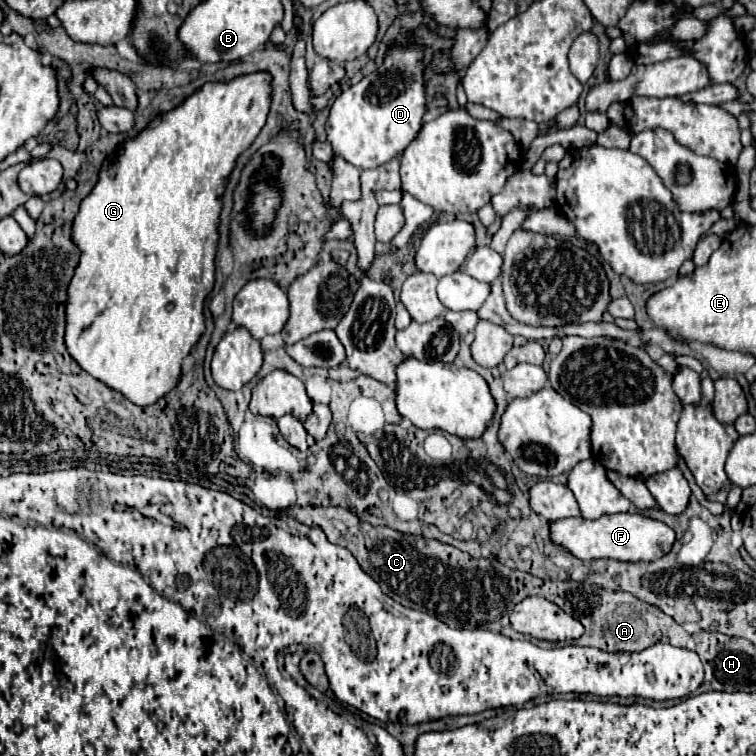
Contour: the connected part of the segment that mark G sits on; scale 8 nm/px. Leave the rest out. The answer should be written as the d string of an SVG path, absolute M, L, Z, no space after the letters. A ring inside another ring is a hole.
M255 72L241 78L233 78L233 82L225 84L205 84L199 92L189 96L181 106L175 110L155 118L135 140L125 142L117 156L109 162L105 162L97 186L91 190L91 194L81 202L79 214L73 222L73 242L81 248L81 262L75 270L75 276L69 284L69 302L67 302L67 330L65 330L65 344L69 354L77 360L77 364L95 376L97 380L105 382L109 388L125 394L133 404L149 406L157 402L157 398L165 396L169 390L173 390L181 378L181 360L191 352L191 348L197 344L199 336L205 332L205 298L211 294L215 284L215 254L219 246L219 216L221 216L221 196L225 192L225 184L229 174L235 168L235 160L239 154L243 154L257 134L261 132L269 104L271 104L271 76L267 72Z

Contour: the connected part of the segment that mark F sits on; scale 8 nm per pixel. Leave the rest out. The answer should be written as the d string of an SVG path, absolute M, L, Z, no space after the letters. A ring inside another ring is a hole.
M605 514L597 520L585 518L563 518L549 522L551 542L569 550L579 560L595 560L595 558L613 558L621 562L643 562L643 560L657 560L665 556L673 542L675 532L657 520L645 518L641 514Z

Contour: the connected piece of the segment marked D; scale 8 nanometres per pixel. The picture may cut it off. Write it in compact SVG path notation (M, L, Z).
M411 32L407 44L391 44L385 60L359 84L341 92L327 118L327 140L333 152L357 168L375 170L393 160L417 138L427 112L427 88L423 74L425 44L417 44Z

